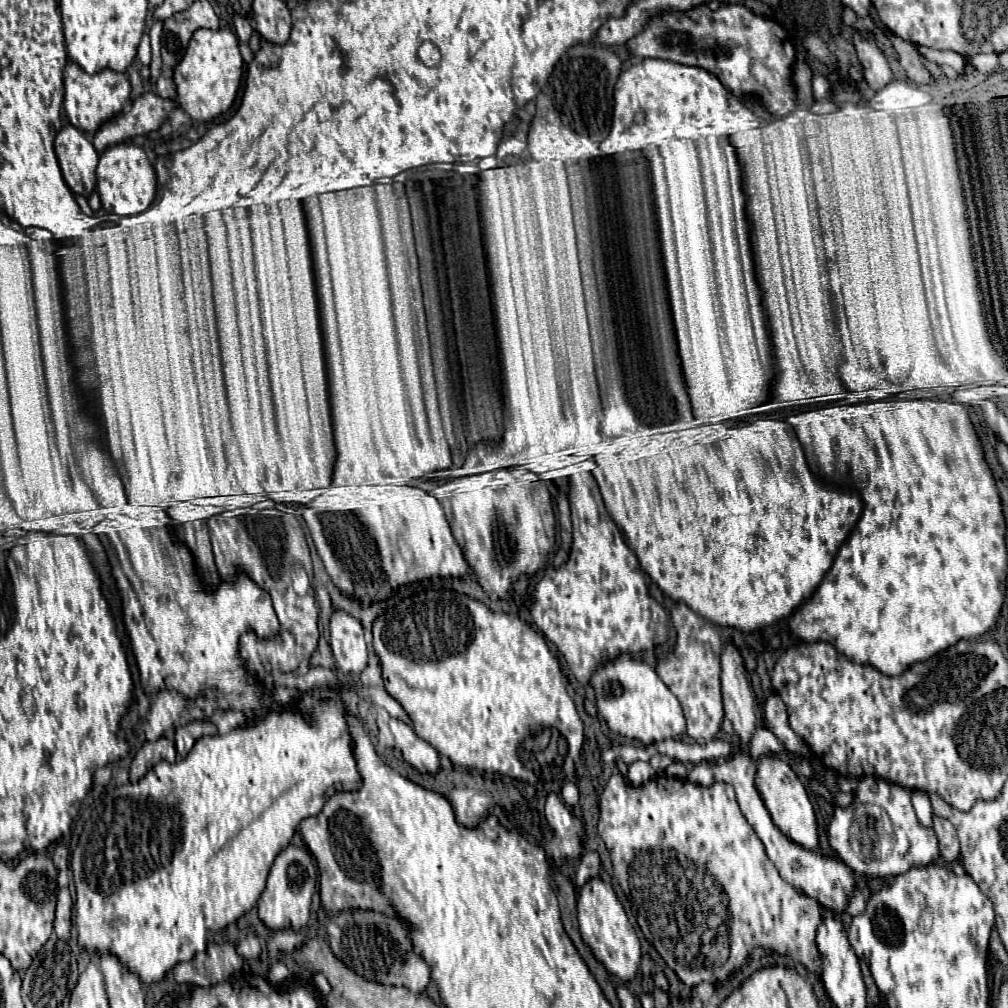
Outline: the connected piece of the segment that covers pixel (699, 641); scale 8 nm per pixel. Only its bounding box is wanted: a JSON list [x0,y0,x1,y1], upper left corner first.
[656,616,722,742]

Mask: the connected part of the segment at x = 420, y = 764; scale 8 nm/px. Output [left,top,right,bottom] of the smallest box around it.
[390,718,440,774]

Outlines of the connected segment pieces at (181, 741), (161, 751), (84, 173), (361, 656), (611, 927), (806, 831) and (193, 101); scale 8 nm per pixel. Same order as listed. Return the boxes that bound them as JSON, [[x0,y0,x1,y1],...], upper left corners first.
[[174,720,216,752],[130,736,177,782],[54,126,98,198],[330,612,366,674],[578,878,640,982],[756,756,818,850],[174,30,242,122]]

